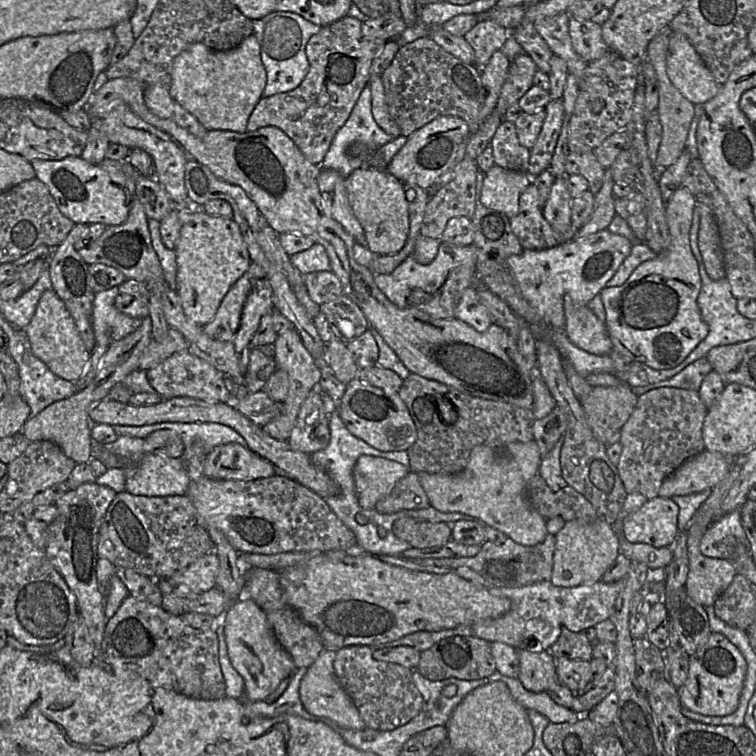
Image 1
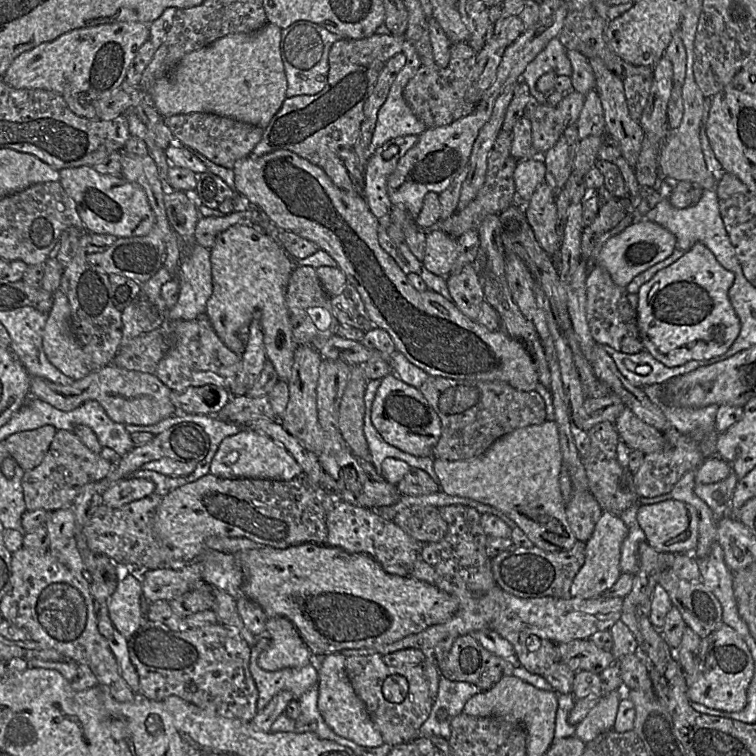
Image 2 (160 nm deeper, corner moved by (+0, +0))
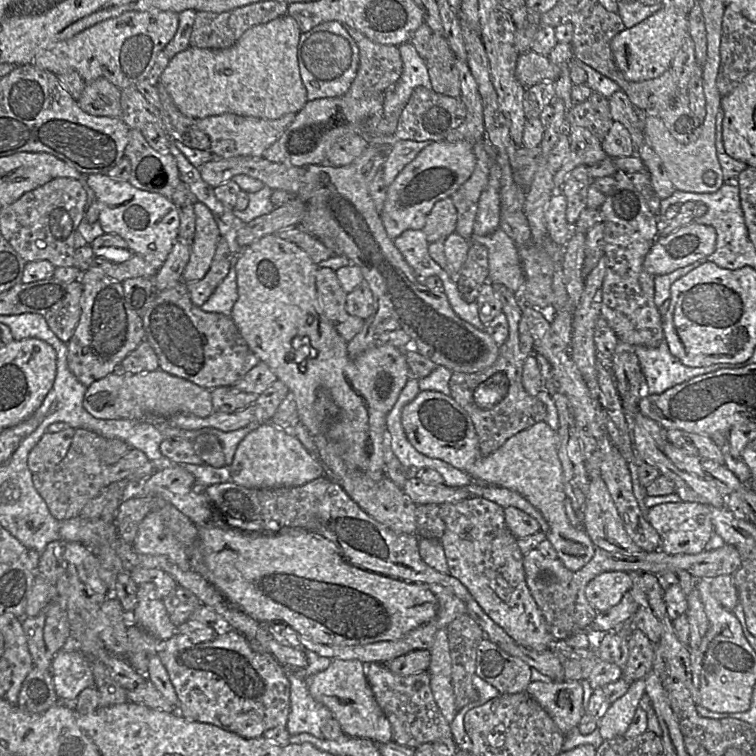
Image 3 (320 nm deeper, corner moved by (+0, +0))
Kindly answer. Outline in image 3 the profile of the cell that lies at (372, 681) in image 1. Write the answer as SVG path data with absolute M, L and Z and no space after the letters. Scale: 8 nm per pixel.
M364 663L364 674L374 697L390 722L392 741L399 745L417 748L425 743L453 738L450 723L442 715L432 693L428 671L411 676L392 673L386 663Z

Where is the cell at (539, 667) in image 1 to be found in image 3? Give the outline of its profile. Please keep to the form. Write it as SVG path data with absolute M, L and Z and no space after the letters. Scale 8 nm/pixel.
M482 497L437 504L445 523L441 538L449 574L462 582L485 613L517 644L534 650L550 649L553 642L525 578L524 554L507 528L504 508Z

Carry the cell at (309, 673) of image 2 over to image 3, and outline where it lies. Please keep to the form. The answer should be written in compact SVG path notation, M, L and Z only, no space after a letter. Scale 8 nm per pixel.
M304 651L308 665L304 669L286 669L287 678L290 682L290 713L285 728L290 735L308 733L319 739L336 739L342 734L339 723L333 718L331 711L325 705L311 696L305 682L308 676L326 670L332 660L319 656L312 651Z

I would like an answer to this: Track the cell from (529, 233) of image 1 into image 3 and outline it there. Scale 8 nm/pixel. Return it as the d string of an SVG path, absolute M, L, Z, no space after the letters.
M561 191L556 192L550 199L546 211L547 236L557 245L564 246L573 228L567 222L566 216L567 200Z

